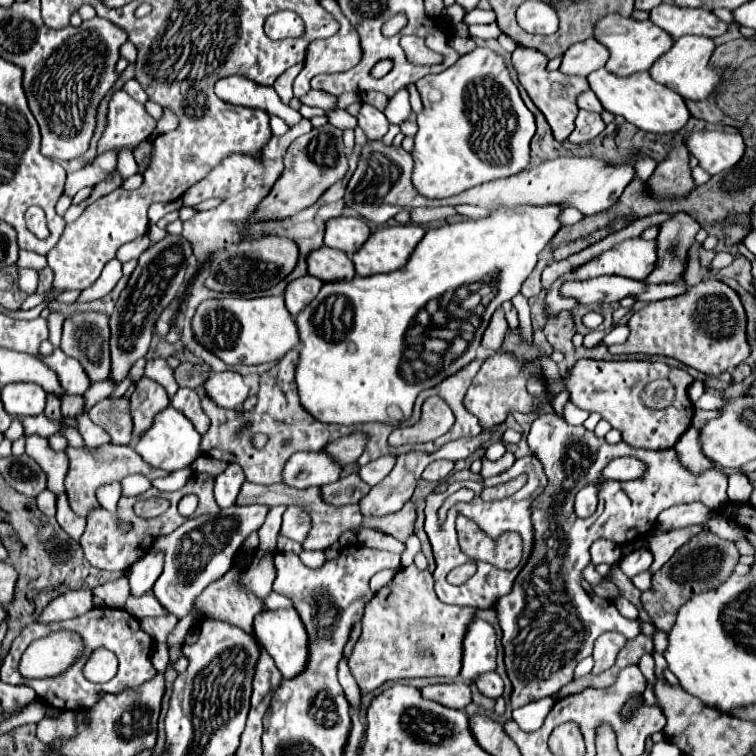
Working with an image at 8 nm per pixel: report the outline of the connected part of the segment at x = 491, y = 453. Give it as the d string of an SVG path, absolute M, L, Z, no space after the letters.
M495 441L495 443L491 443L489 447L487 447L487 451L485 451L485 457L487 459L491 459L491 461L497 461L497 459L501 459L503 457L503 453L507 451L507 445L503 443L503 441Z

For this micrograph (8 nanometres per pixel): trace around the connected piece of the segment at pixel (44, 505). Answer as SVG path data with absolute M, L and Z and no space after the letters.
M45 489L43 493L39 493L37 495L37 507L41 509L41 513L43 515L47 515L47 517L53 517L55 515L55 503L57 503L57 499L55 499L55 493L51 493L49 489Z

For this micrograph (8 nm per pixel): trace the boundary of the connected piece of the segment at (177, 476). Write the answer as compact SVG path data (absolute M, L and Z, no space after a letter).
M189 467L187 469L177 469L177 471L169 473L167 477L153 479L151 485L157 487L157 489L161 489L161 491L175 491L175 489L181 489L187 483L189 477L191 477L191 469Z

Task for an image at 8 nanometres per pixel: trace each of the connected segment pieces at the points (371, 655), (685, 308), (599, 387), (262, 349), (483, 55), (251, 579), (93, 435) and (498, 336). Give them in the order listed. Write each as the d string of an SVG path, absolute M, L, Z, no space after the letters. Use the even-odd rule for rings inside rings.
M415 565L403 567L393 581L383 587L365 607L363 633L349 659L351 675L361 693L381 687L385 681L407 677L449 677L455 679L461 669L463 635L467 623L475 617L473 607L441 603L433 589L433 575Z
M707 279L689 287L689 291L679 297L661 299L635 311L627 323L629 339L623 345L611 345L609 353L663 355L701 373L719 375L723 371L733 371L749 357L745 325L747 319L739 295L719 279Z
M581 359L575 363L573 371L567 375L567 379L561 379L559 383L547 379L549 391L557 395L563 389L569 389L571 401L593 413L601 413L605 421L611 423L613 429L619 429L623 433L623 441L633 447L643 449L671 449L679 437L691 427L693 417L693 403L687 397L687 387L693 383L693 377L679 367L669 367L663 361L595 361L595 359ZM667 377L675 385L675 401L667 409L647 409L643 401L639 399L639 393L643 387L655 379Z
M283 296L257 297L257 299L207 299L203 301L193 319L195 341L217 355L227 365L259 365L279 361L287 351L299 345L299 333L293 317L287 313Z
M475 47L473 51L461 55L459 61L451 65L451 69L419 79L417 89L423 99L423 111L417 113L419 131L415 135L415 147L411 151L415 161L411 181L423 197L451 197L479 183L515 175L529 165L529 143L537 129L535 117L523 103L501 55L487 47Z
M257 549L247 565L247 571L243 575L243 585L247 585L247 589L251 589L255 595L259 595L261 599L265 599L271 593L273 581L275 581L275 565L273 565L273 555L277 553L277 549L271 551L261 551Z
M79 413L79 415L77 415L77 421L79 421L79 433L83 435L85 445L87 445L89 449L97 449L97 447L101 447L101 445L111 443L111 437L105 433L105 429L101 429L99 425L95 425L95 423L87 417L87 413Z
M497 309L491 317L491 323L487 327L487 331L483 333L483 341L481 341L481 347L485 349L493 349L493 351L499 351L501 349L501 343L503 343L503 337L507 333L507 321L505 321L505 315L503 315L503 309Z

